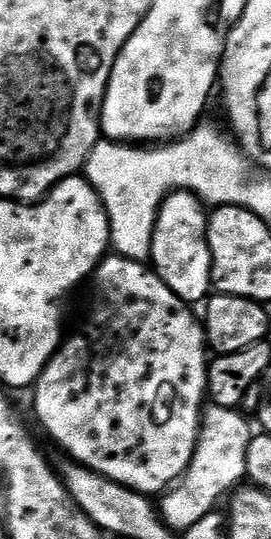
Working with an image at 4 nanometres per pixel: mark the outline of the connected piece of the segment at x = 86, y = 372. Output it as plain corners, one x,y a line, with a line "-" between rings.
108,255
99,262
93,274
95,294
92,295
91,314
87,317
87,326
83,333
75,333
60,344
59,350
51,357
51,361
43,369
43,374
33,386
35,392
35,413
43,424
43,429
68,453
70,460
77,465
92,469
97,475
109,479
113,483
123,485
138,493
159,495
170,490
186,473
191,465
195,448
198,445
199,429
202,426
205,402
208,400
207,367
209,364
209,346
207,334
202,320
195,318
195,313
188,302
183,301
169,288
150,264
134,261
128,257

